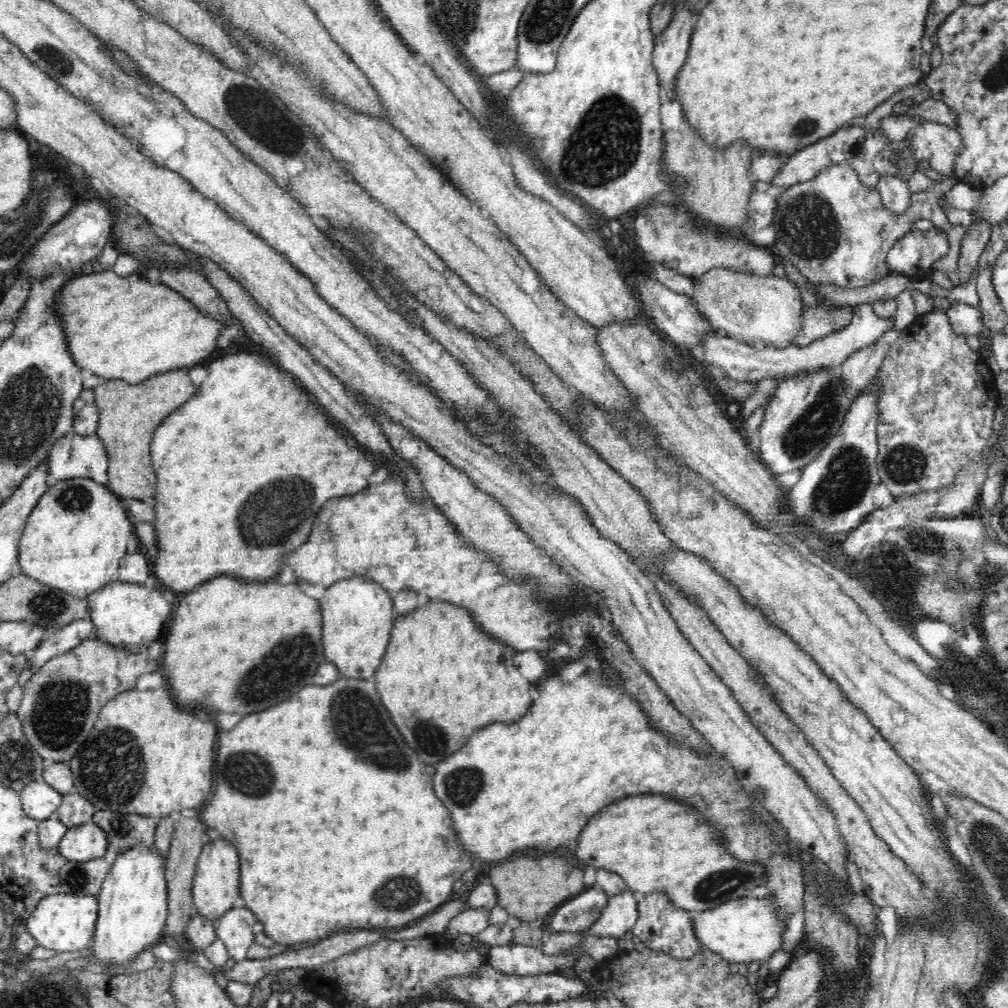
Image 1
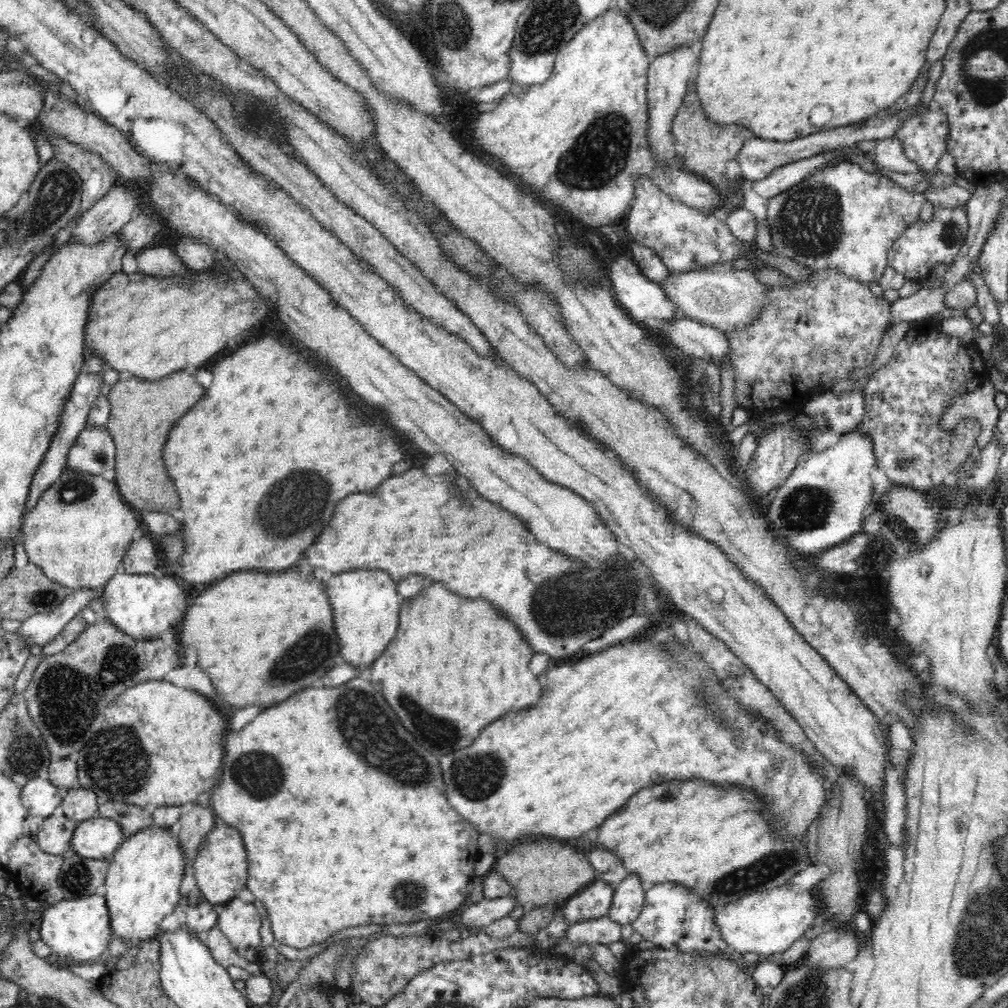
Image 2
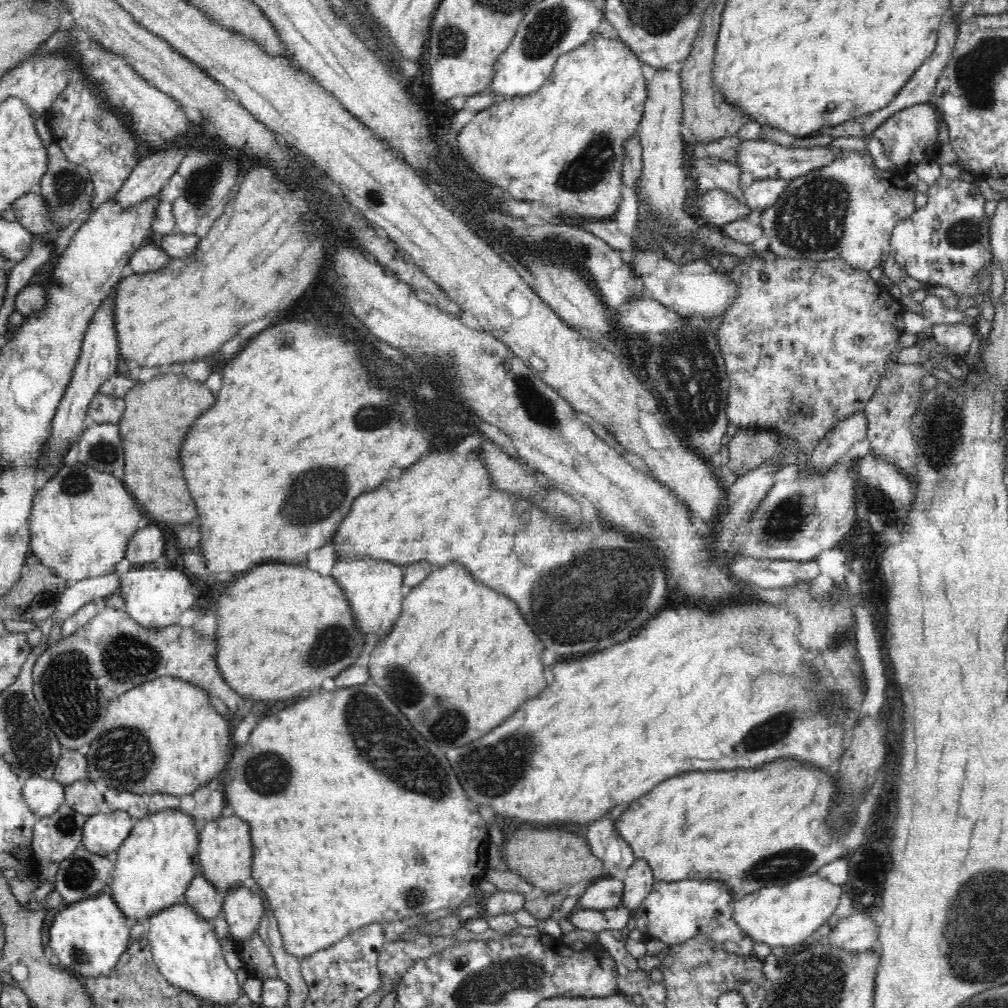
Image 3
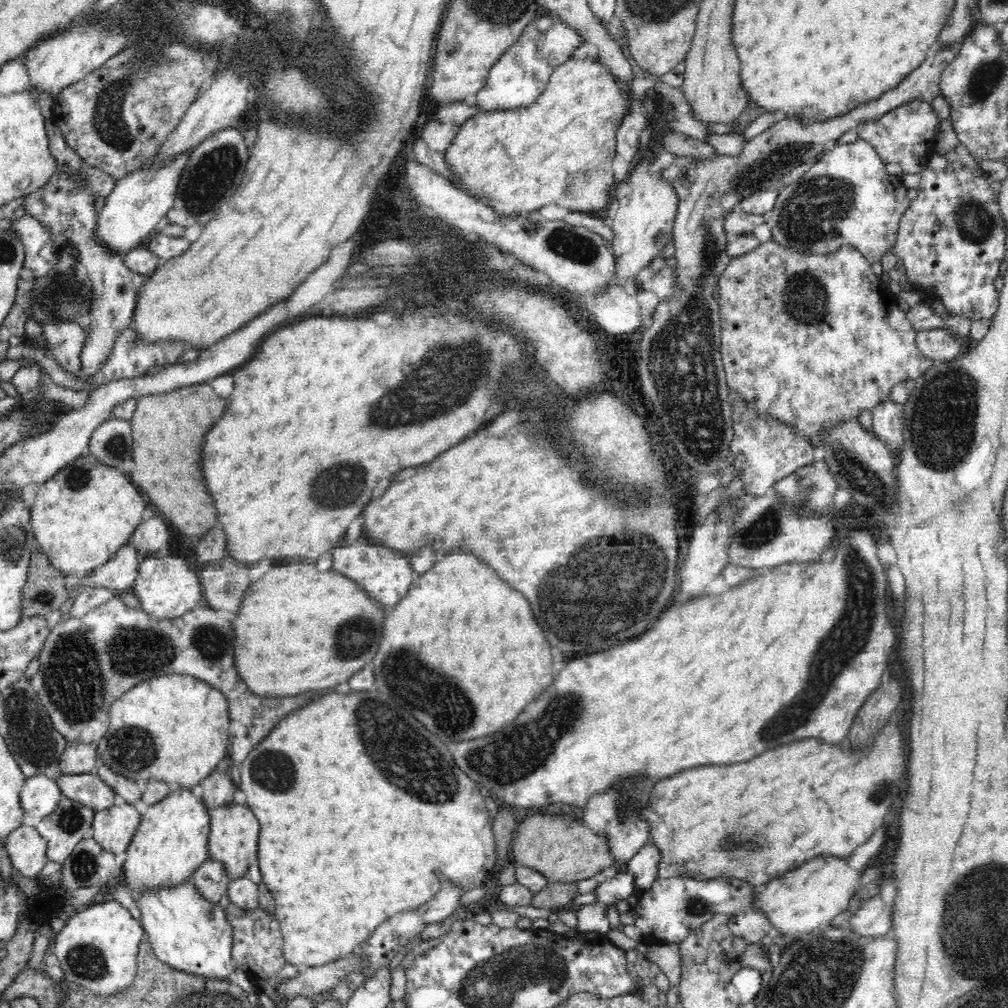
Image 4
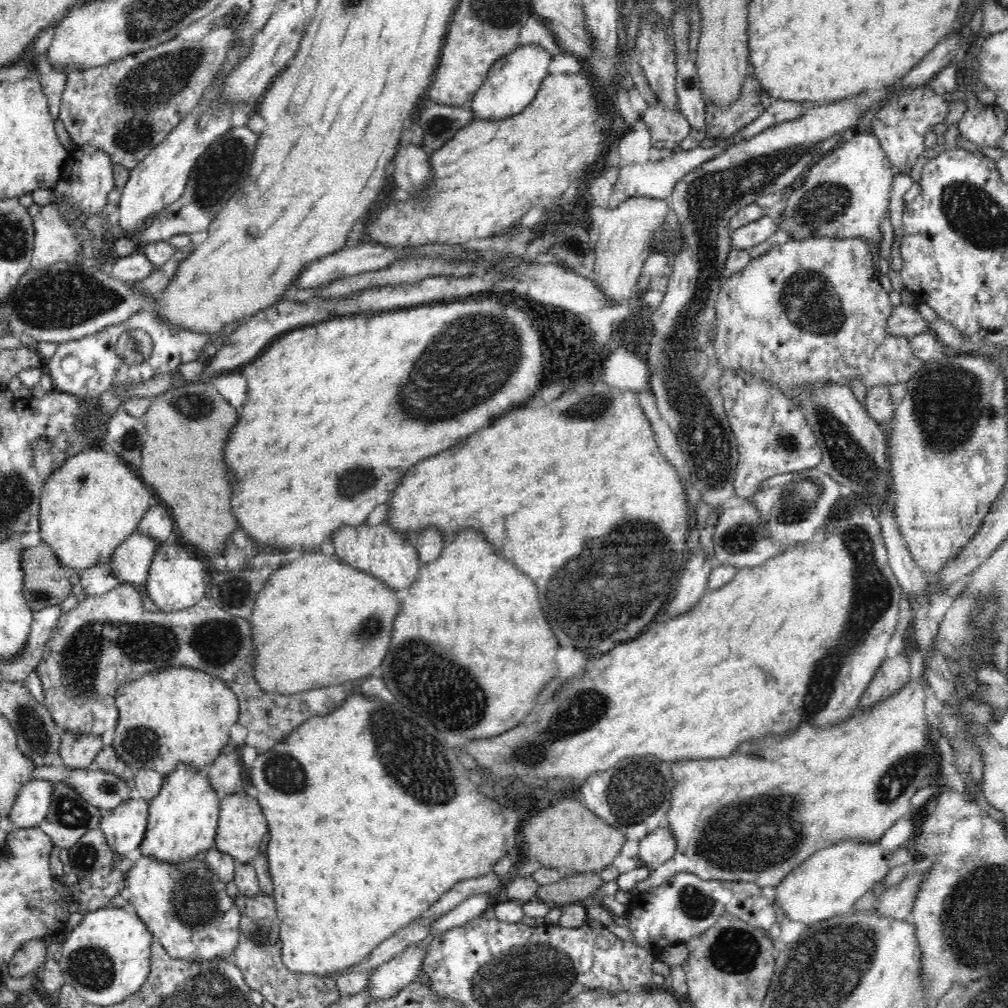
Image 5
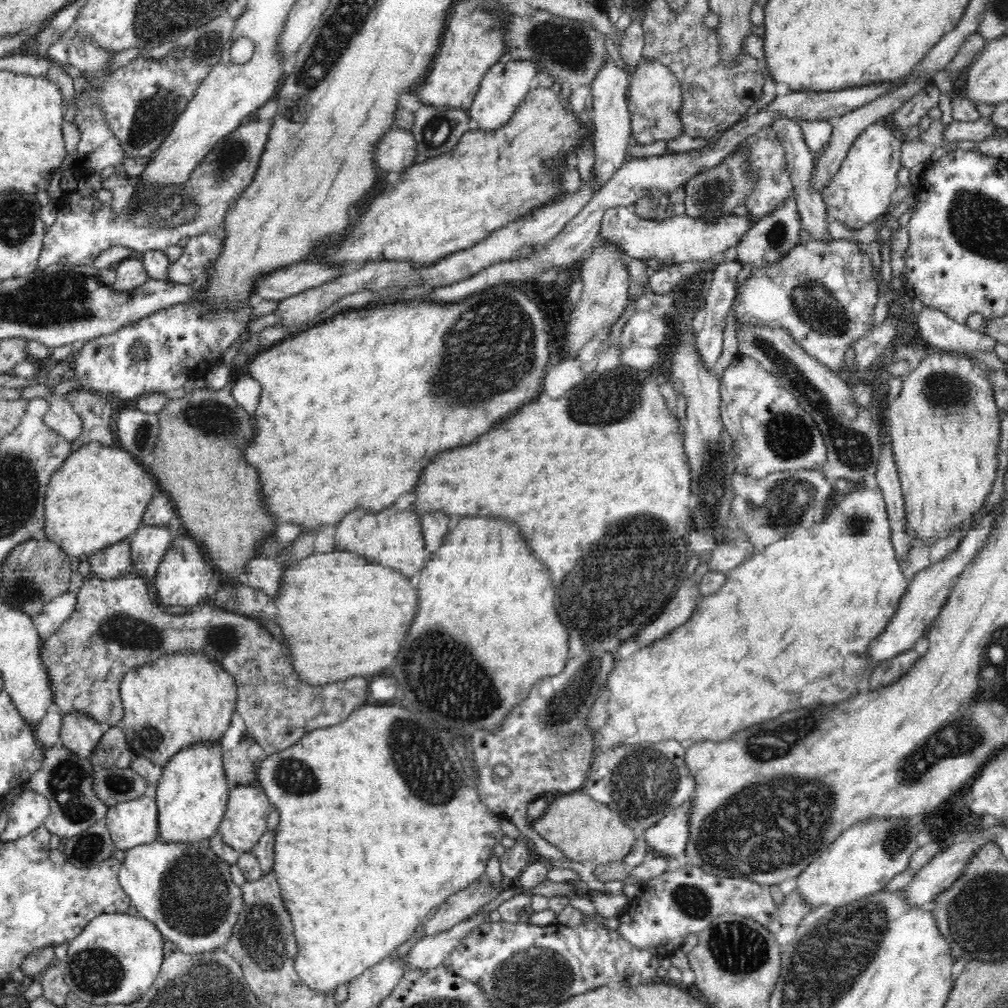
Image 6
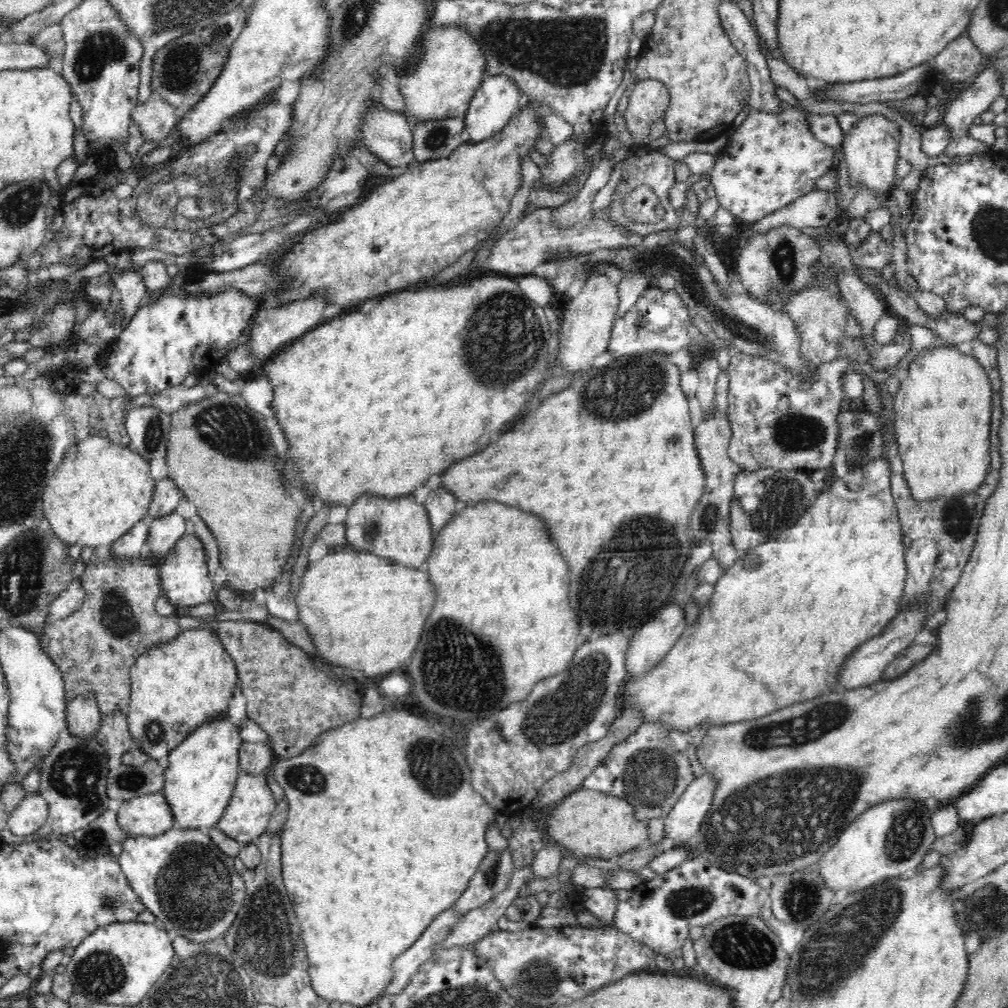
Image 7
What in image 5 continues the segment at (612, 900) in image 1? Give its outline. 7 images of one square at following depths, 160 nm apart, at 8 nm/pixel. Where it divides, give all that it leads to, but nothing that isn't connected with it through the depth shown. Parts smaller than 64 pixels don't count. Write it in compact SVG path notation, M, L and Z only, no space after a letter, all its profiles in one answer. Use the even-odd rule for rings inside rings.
M670 826L658 827L638 841L638 856L652 870L662 866L676 852L676 835Z

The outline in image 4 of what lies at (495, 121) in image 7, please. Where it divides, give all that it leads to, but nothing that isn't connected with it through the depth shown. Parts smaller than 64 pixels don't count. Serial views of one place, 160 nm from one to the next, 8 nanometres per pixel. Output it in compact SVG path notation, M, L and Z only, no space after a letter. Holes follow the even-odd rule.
M541 14L540 18L530 22L522 37L510 49L502 54L489 71L488 79L471 99L481 111L516 110L526 108L536 102L536 98L547 87L552 72L564 64L584 43L578 33L568 29L568 25L554 15Z

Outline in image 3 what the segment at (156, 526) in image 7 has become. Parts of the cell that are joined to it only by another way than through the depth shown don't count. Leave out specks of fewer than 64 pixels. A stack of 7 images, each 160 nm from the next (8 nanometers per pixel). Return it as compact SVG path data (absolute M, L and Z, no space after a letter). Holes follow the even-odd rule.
M114 569L110 574L85 578L76 582L74 586L67 586L55 614L50 618L52 625L62 625L66 618L74 615L75 611L87 602L114 594L122 586L121 578L122 574Z

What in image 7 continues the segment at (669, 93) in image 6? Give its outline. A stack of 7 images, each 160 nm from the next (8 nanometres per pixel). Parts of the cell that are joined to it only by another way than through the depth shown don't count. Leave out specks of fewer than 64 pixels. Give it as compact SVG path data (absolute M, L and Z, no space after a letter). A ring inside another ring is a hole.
M635 81L631 87L628 104L624 113L626 126L634 139L633 148L637 149L651 142L649 132L653 120L664 118L663 112L669 105L667 90L657 81Z

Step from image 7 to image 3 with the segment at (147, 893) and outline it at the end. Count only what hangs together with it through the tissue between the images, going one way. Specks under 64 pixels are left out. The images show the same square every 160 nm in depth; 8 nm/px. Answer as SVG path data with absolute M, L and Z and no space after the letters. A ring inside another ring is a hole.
M183 899L161 908L148 918L150 928L147 939L154 963L171 984L207 1002L221 1003L223 1006L230 1006L239 1000L243 995L241 986L235 972L230 970L224 959L224 943L220 942L212 920L204 918L196 907Z

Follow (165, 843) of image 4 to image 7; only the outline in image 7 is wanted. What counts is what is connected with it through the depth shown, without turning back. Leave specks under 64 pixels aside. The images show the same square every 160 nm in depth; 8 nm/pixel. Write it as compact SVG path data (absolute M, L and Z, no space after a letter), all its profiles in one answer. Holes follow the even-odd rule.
M227 711L203 722L174 750L166 770L164 789L166 799L174 811L174 826L208 830L217 826L233 795L240 772L242 725L234 726Z

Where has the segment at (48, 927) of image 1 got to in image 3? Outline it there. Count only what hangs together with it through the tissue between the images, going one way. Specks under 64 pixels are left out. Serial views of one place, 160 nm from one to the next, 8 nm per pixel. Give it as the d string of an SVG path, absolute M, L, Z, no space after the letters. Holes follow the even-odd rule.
M105 892L67 905L56 916L49 930L49 944L60 959L61 970L81 979L108 979L115 976L121 956L132 942L132 928L126 913L114 897Z

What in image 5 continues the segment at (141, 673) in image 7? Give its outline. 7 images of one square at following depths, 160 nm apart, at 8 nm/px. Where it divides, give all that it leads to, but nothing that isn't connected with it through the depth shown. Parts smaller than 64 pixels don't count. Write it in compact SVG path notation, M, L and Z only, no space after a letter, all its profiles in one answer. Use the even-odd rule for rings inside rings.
M189 666L156 669L122 683L115 694L120 720L114 747L135 771L153 768L170 774L179 763L208 768L229 740L229 730L239 717L238 695L218 675Z

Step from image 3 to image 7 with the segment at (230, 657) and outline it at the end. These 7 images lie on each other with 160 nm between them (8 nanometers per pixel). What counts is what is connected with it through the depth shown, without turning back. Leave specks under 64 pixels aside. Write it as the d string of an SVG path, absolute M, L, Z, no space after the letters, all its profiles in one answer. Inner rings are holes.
M336 548L320 560L309 561L300 594L295 600L300 622L308 627L321 658L327 664L359 670L368 678L392 672L414 654L424 624L438 600L438 592L425 567L402 566L369 551Z

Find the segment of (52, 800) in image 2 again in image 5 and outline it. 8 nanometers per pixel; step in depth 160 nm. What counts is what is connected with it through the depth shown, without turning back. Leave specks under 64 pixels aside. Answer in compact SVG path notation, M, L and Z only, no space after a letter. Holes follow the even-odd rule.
M34 780L20 787L7 814L9 828L38 827L46 820L51 805L51 782Z

